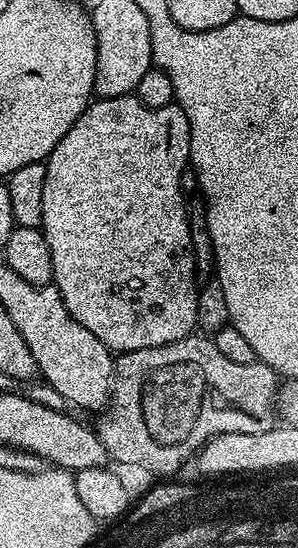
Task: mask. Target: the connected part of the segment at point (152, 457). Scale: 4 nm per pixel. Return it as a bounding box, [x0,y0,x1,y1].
[98,336,278,474]

